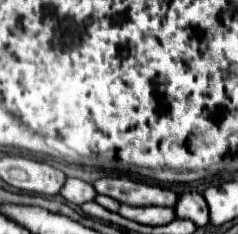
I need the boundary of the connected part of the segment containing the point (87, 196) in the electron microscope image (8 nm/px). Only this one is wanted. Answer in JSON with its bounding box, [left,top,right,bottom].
[59,179,95,205]

